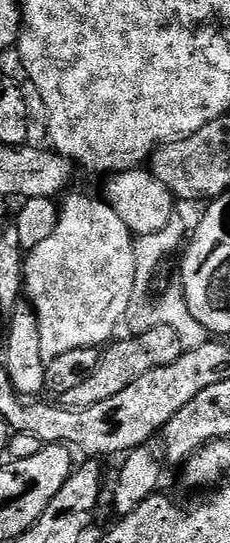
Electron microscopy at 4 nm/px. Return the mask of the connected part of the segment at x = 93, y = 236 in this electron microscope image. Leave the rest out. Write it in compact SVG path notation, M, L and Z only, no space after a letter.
M72 194L64 199L65 203L60 203L59 217L51 236L28 251L25 259L24 293L38 316L40 347L45 363L55 360L55 356L63 356L63 352L72 352L74 348L104 347L114 337L112 334L117 325L118 328L122 325L135 284L135 236L127 224L123 224L109 203L100 197Z

